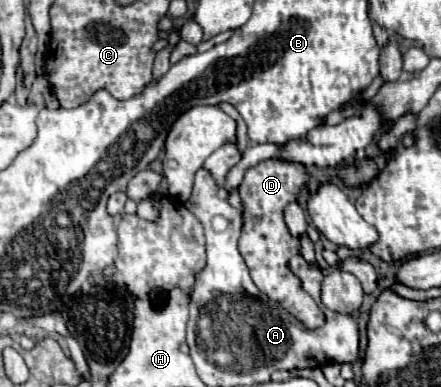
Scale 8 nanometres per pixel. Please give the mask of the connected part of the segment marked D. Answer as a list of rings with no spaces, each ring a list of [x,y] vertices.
[[[267,159],[259,165],[247,169],[243,183],[239,185],[239,195],[243,199],[243,233],[239,239],[239,251],[251,271],[253,283],[273,301],[281,303],[293,317],[297,317],[305,327],[315,329],[325,323],[323,311],[317,303],[301,289],[301,281],[291,273],[289,259],[299,253],[299,239],[289,235],[283,209],[287,203],[297,199],[297,193],[307,183],[307,169],[299,163],[289,163],[281,159]]]

